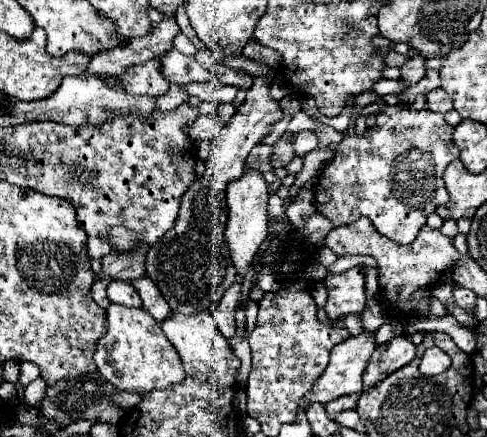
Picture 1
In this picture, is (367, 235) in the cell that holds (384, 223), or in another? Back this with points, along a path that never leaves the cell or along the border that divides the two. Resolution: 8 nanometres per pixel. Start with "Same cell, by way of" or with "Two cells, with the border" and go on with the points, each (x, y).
Two cells, with the border (334, 227), (354, 224), (359, 218), (367, 217), (379, 234), (399, 244), (409, 245), (415, 241), (421, 228), (426, 225)

